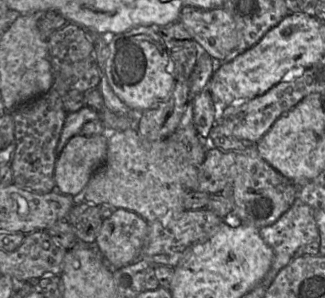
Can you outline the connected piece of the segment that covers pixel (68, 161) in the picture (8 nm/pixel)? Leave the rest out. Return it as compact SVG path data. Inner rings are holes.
M99 133L90 137L73 136L68 140L55 163L55 188L69 196L80 195L93 173L104 164L108 137Z

